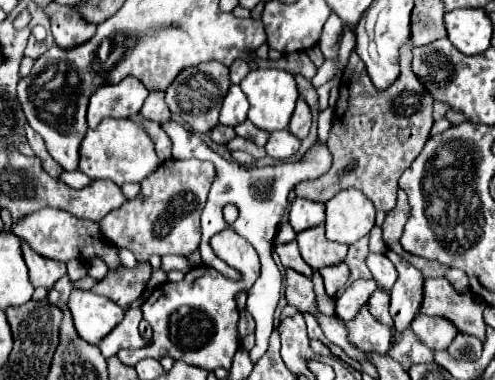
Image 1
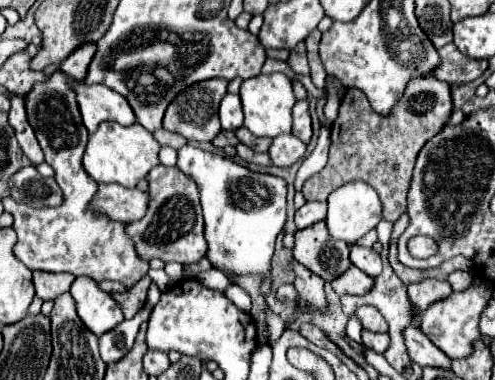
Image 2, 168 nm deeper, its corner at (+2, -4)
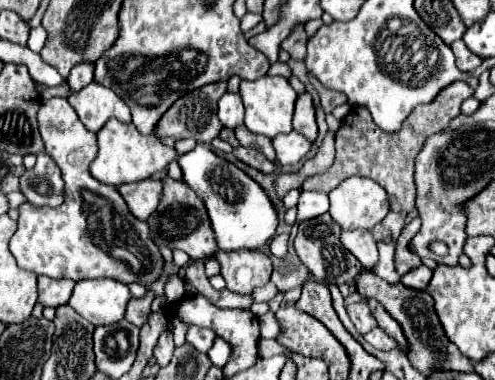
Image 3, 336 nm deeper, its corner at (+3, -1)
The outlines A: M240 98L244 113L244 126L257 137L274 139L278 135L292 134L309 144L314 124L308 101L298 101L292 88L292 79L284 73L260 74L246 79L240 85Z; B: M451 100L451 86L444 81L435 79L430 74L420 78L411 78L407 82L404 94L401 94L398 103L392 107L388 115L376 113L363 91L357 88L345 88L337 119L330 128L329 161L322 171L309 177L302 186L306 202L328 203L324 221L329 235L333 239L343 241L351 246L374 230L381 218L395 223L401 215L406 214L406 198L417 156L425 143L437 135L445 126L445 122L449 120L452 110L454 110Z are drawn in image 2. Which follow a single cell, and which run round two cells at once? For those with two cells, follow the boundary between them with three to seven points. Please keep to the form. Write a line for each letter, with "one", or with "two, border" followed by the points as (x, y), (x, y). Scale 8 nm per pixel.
A: two, border (297, 99), (291, 107), (292, 133)
B: two, border (326, 201), (328, 196), (345, 182), (362, 180), (378, 196), (381, 203), (382, 217)

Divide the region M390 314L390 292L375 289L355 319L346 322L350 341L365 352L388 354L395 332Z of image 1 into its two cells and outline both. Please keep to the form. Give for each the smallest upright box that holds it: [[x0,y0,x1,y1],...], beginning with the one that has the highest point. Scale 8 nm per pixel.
[[366,288,394,328],[346,304,395,354]]

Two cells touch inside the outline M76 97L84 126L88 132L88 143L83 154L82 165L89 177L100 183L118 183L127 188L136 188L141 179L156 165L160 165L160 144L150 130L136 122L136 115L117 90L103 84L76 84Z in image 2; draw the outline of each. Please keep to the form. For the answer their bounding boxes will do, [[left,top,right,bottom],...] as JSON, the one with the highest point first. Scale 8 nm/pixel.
[[76,84,136,134],[82,122,160,188]]

